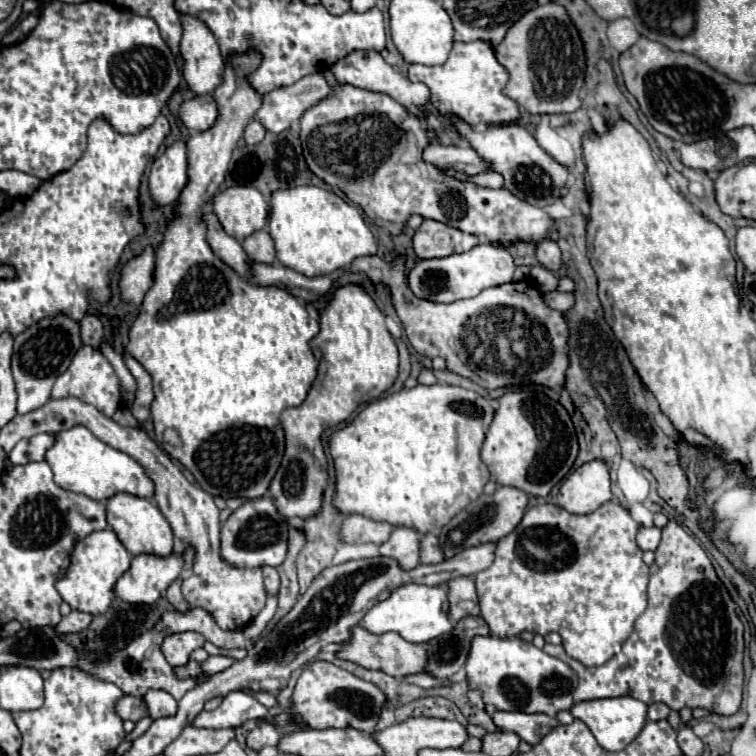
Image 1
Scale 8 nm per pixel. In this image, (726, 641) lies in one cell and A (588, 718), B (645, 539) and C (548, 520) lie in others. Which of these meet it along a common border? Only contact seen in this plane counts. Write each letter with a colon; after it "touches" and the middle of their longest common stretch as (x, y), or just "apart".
A: touches (614, 697)
B: touches (660, 539)
C: touches (623, 642)

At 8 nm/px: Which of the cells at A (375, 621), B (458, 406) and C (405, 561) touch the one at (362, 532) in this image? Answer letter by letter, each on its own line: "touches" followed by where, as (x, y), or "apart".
A: apart
B: touches (369, 517)
C: touches (388, 537)

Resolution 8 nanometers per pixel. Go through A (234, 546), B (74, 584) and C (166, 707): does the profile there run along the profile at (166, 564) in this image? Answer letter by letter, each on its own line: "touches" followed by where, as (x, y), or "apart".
A: apart
B: touches (120, 575)
C: apart

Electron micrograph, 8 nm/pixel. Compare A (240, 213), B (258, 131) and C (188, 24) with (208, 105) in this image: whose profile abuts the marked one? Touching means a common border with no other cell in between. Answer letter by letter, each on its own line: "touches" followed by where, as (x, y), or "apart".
A: apart
B: apart
C: touches (204, 93)

